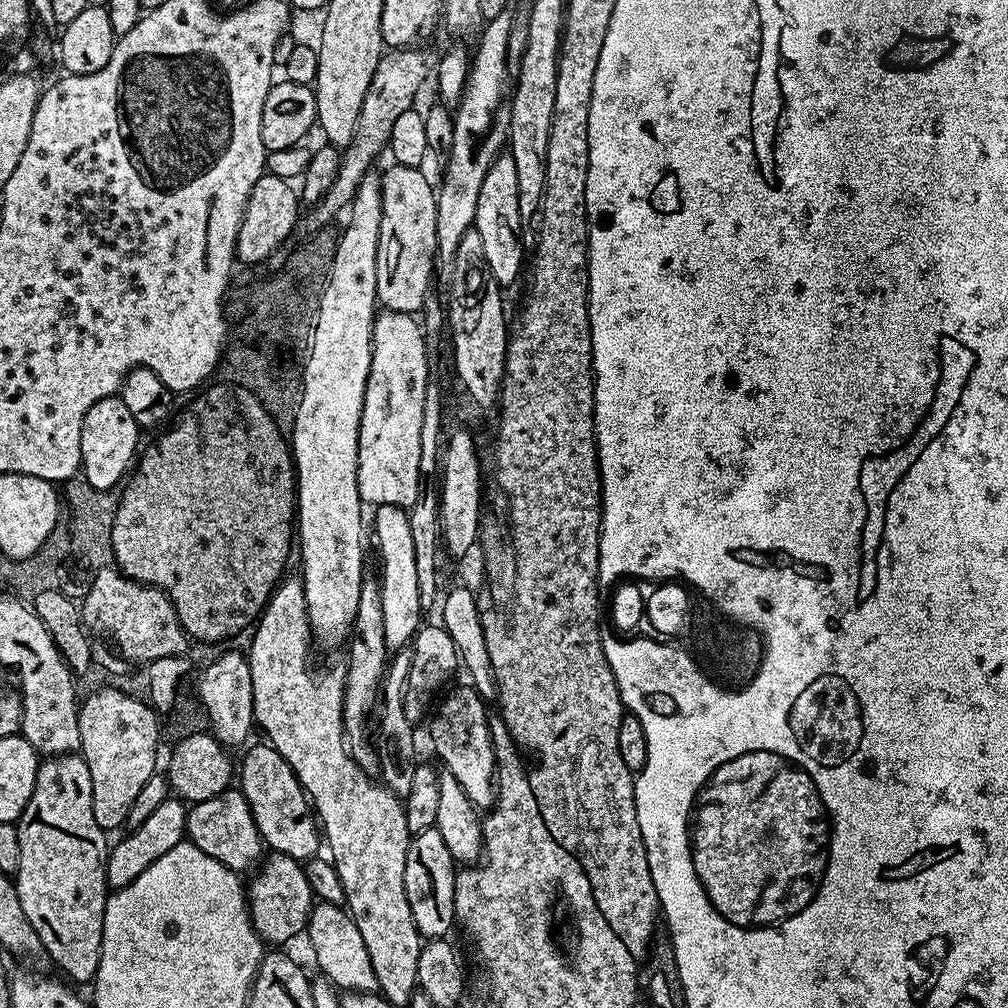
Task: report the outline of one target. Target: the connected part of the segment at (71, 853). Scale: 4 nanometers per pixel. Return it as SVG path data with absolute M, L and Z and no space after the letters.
M83 755L40 760L34 794L15 826L20 857L14 883L22 914L34 926L41 949L69 976L67 979L91 985L100 965L104 911L110 895L106 878L110 839L94 818L90 766Z

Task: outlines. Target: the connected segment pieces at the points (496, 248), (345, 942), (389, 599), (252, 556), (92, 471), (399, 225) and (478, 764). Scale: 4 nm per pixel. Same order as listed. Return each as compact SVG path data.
M501 154L486 170L486 179L482 181L482 190L478 194L478 210L474 230L482 237L482 247L486 253L486 266L494 274L496 283L501 286L512 284L520 276L520 267L525 267L524 244L520 241L520 227L526 221L518 210L518 169L510 154Z
M323 902L317 903L308 919L306 935L317 954L316 968L327 976L328 981L335 984L337 989L343 990L345 993L375 993L377 991L378 978L374 978L374 966L370 966L370 954L366 954L366 942L362 942L362 934L358 931L358 926L343 907Z
M389 504L379 505L375 509L374 534L382 562L382 574L379 575L382 594L382 614L385 623L386 644L389 651L409 645L421 627L423 611L420 604L418 577L414 543L410 529L410 515L407 509Z
M216 382L209 392L203 392L196 394L201 396L193 395L191 397L193 400L181 410L180 417L178 412L175 419L159 433L161 436L145 452L143 449L139 453L123 485L124 493L116 504L116 513L112 516L112 556L116 559L113 560L115 567L119 568L125 576L140 584L151 584L154 588L160 588L172 599L178 618L193 641L201 640L204 644L216 644L219 640L228 640L231 636L238 635L239 632L247 633L260 619L260 613L272 599L273 592L285 575L283 572L288 564L288 555L291 552L293 555L294 552L294 521L298 516L296 466L285 429L274 422L272 415L264 409L262 402L258 402L254 393L242 386L227 382Z
M119 395L102 398L94 402L90 410L86 410L86 418L82 422L80 463L82 474L88 479L90 486L109 490L108 488L114 487L116 483L119 485L125 479L126 473L133 467L134 457L138 452L136 443L139 442L140 435L142 435L140 425L134 422L134 414L126 410L126 402L122 402Z
M393 163L392 168L388 168L382 172L380 176L380 185L382 186L382 216L381 226L378 230L378 258L376 259L376 298L377 301L389 312L406 312L416 314L421 311L424 305L424 300L430 295L432 280L434 284L434 265L436 259L436 192L434 184L427 175L420 172L419 168L411 168L410 166L402 166L398 163Z
M465 686L448 692L444 697L439 697L435 705L436 713L428 724L428 736L432 739L432 748L436 751L438 759L444 763L443 771L458 780L458 784L465 791L467 798L477 810L487 810L496 802L496 759L494 758L494 746L492 735L488 729L490 714L484 710L486 701L484 697L476 693L475 688Z

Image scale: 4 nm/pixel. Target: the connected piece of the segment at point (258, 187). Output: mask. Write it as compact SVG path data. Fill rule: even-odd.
M269 174L260 176L258 182L254 182L254 190L250 190L250 198L238 226L236 258L241 265L263 265L279 247L286 244L287 236L293 235L296 221L302 215L302 200L292 186L289 181Z

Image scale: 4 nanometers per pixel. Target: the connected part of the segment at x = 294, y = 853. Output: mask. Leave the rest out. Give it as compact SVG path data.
M267 742L254 744L247 749L249 752L245 754L244 761L241 764L239 761L238 764L239 791L244 793L265 845L273 853L307 862L322 848L322 832L318 827L308 793L298 782L286 758L282 758L276 748Z

